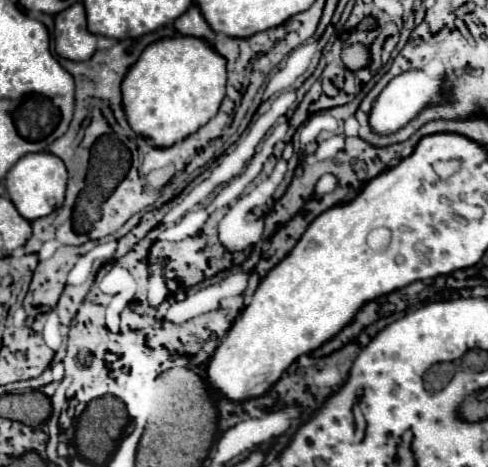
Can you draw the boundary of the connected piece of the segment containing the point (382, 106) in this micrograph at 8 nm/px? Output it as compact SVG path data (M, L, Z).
M413 70L413 72L407 72L407 74L401 74L397 78L393 78L385 86L385 90L377 96L377 100L373 104L371 118L369 118L371 128L379 134L397 132L401 126L405 126L409 120L413 120L427 104L439 104L443 100L441 98L441 88L443 88L441 76L429 78L425 72L419 72L419 70Z

